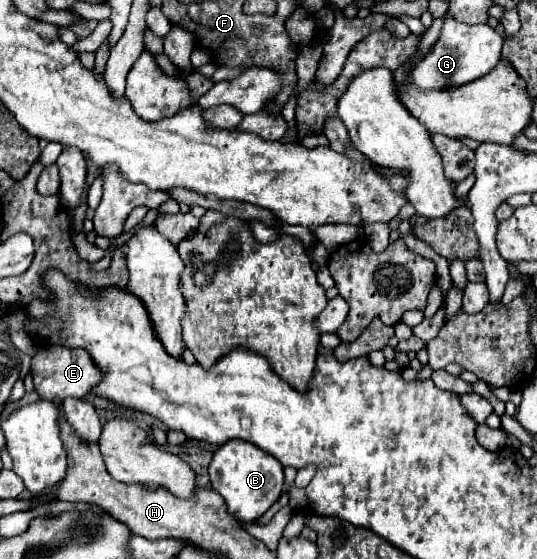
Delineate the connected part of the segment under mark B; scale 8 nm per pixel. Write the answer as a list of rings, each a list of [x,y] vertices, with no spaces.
[[[230,439],[214,451],[208,473],[212,489],[226,501],[230,515],[240,519],[242,523],[252,523],[262,517],[270,509],[270,505],[280,497],[284,485],[284,473],[278,459],[270,457],[260,447],[238,439]]]

